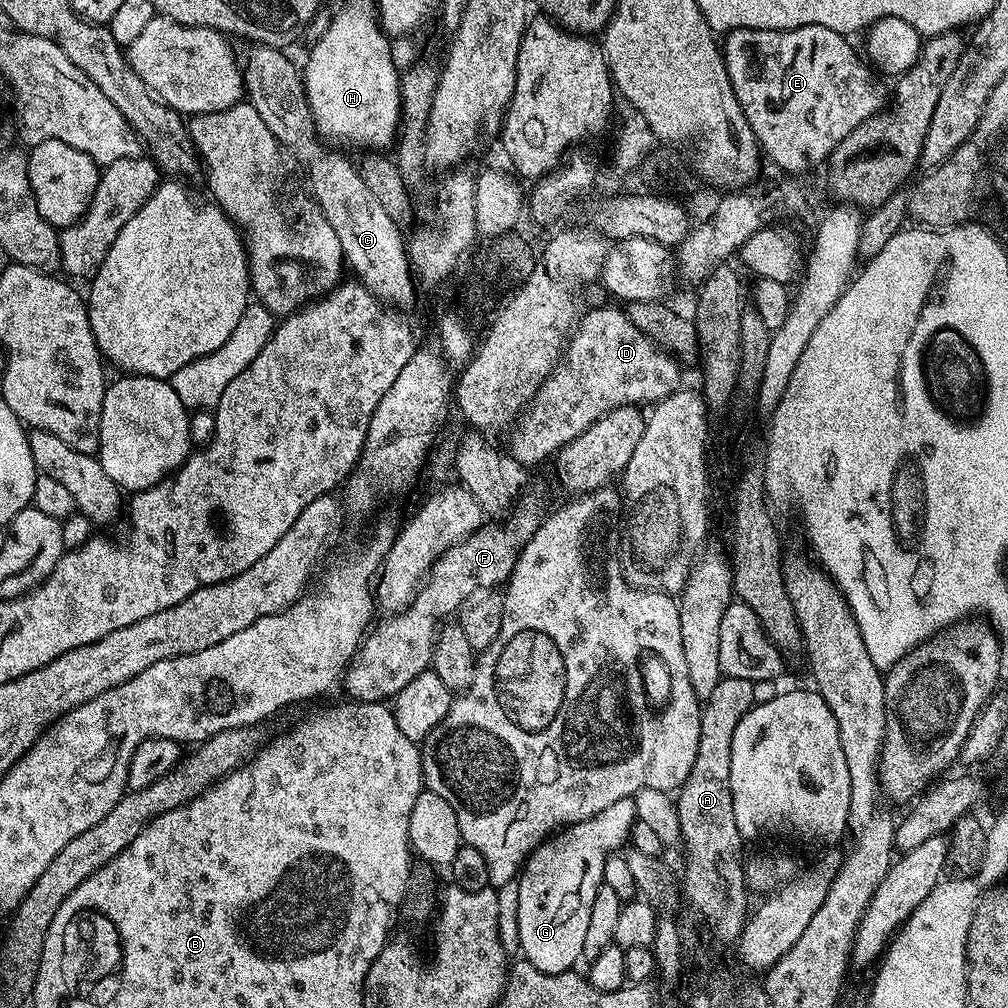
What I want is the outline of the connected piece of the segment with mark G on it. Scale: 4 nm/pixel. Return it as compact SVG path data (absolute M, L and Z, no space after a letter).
M635 799L619 800L594 818L559 829L528 855L518 877L518 938L523 959L546 974L562 974L577 967L594 896L604 883L604 864L608 856L629 843L636 821Z

